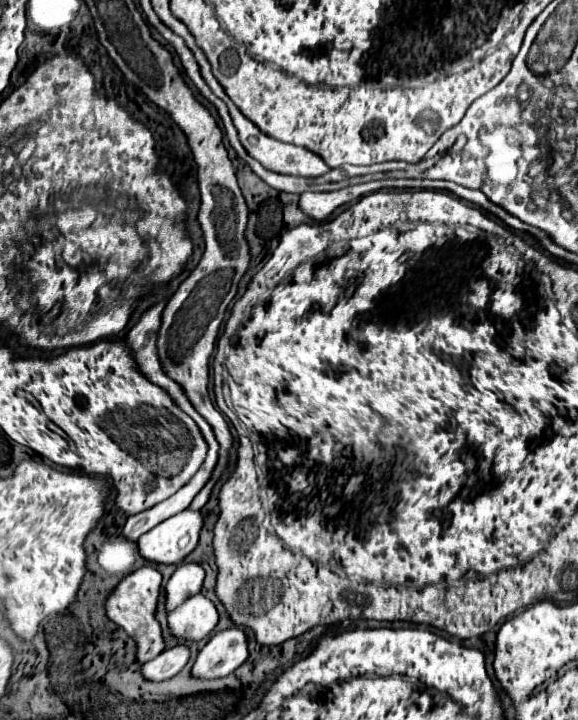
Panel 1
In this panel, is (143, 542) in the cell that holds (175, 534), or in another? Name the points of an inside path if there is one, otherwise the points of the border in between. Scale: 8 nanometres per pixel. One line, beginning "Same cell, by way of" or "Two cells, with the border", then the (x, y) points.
Same cell, by way of (159, 540)

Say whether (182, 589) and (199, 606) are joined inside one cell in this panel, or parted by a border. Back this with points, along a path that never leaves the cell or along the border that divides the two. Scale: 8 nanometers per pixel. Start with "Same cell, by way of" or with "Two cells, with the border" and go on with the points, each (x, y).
Two cells, with the border (168, 612), (177, 609), (182, 603), (185, 603), (190, 597), (193, 597), (194, 595), (197, 595), (201, 592)

